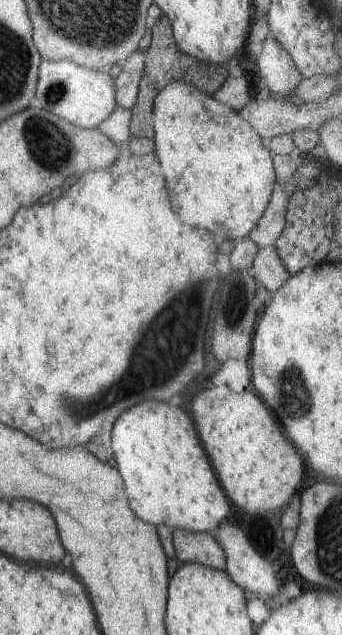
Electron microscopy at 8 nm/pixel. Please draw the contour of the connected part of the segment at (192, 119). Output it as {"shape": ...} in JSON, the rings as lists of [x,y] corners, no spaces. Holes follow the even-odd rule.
{"shape":[[[175,80],[165,84],[155,95],[152,105],[152,128],[155,152],[167,170],[167,186],[173,190],[173,194],[179,196],[199,196],[199,198],[169,198],[173,212],[179,216],[183,224],[203,228],[203,230],[215,230],[215,222],[221,226],[221,232],[229,232],[235,241],[247,237],[248,232],[261,218],[267,203],[270,200],[274,181],[278,171],[271,165],[272,153],[261,144],[259,134],[253,127],[238,115],[238,111],[227,104],[219,104],[211,95],[207,95],[195,88],[193,84],[183,80]],[[185,166],[197,166],[203,176],[201,180],[189,180]]]}

